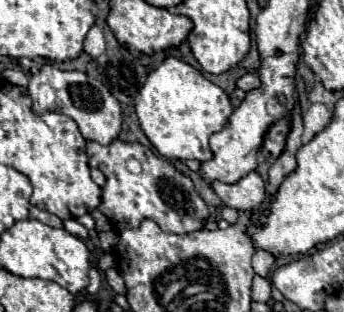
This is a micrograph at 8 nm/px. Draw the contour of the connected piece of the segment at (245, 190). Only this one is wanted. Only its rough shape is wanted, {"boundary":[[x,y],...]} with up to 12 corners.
{"boundary":[[249,172],[235,184],[215,180],[225,206],[253,210],[265,200],[265,182]]}

